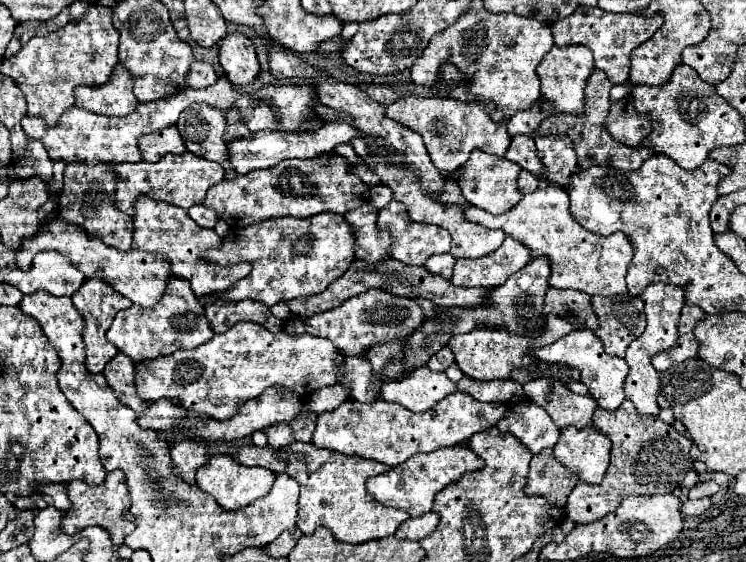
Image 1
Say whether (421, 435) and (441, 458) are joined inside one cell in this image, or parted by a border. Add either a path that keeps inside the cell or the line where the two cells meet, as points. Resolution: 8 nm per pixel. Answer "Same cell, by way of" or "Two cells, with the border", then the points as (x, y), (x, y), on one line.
Two cells, with the border (391, 468), (397, 467), (400, 463), (404, 463), (406, 459), (412, 458), (414, 455), (431, 453), (436, 449), (461, 444)

